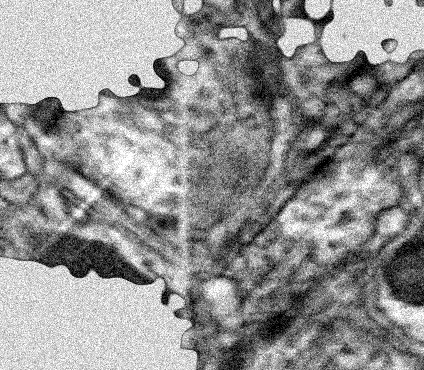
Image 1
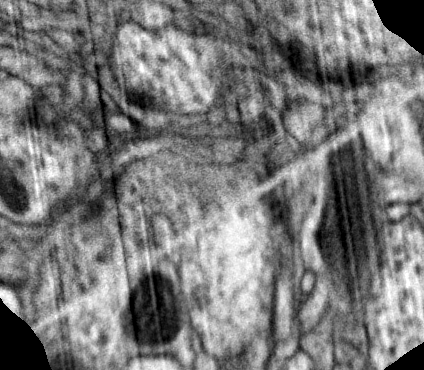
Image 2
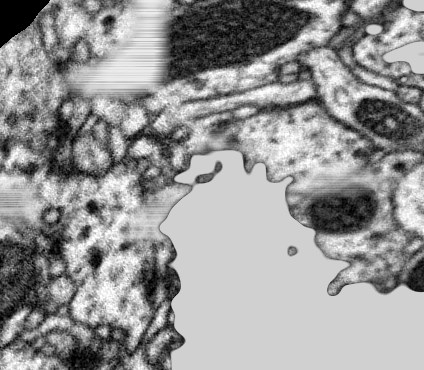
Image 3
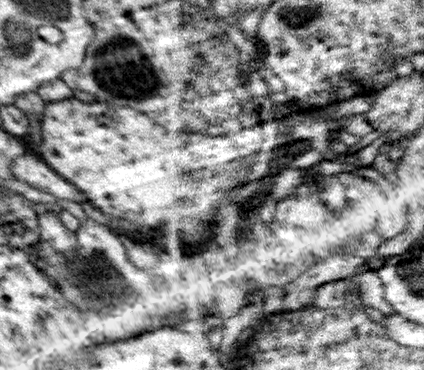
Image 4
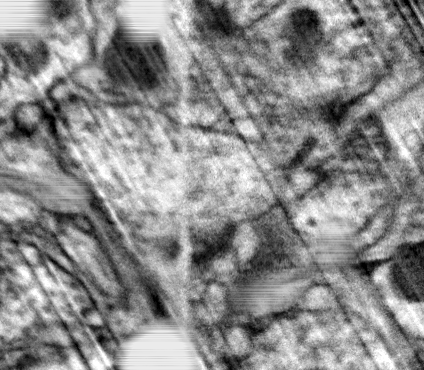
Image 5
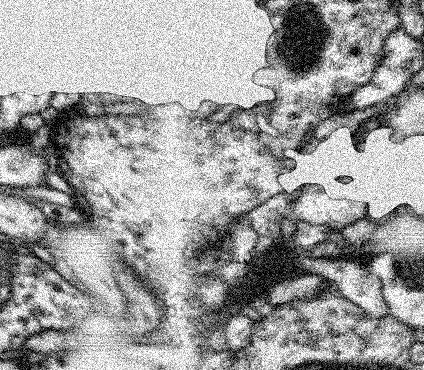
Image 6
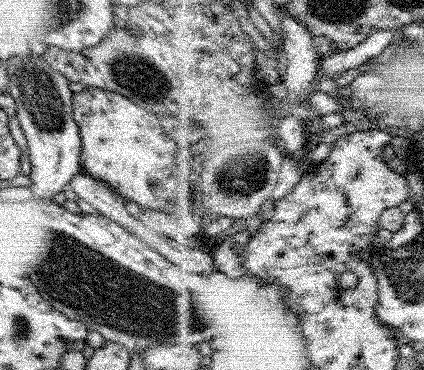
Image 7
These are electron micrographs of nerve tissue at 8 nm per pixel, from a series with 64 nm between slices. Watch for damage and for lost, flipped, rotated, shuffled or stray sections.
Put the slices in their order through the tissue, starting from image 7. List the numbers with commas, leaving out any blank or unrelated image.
7, 3, 1, 2, 4, 5, 6

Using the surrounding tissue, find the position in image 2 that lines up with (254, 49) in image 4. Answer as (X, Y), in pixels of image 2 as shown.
(64, 214)

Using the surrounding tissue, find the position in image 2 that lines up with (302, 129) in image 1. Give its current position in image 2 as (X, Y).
(117, 138)

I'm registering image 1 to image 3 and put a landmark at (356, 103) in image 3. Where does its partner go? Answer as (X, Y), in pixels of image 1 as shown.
(53, 138)

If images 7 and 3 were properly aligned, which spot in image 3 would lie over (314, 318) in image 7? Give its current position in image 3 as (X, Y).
(45, 166)

